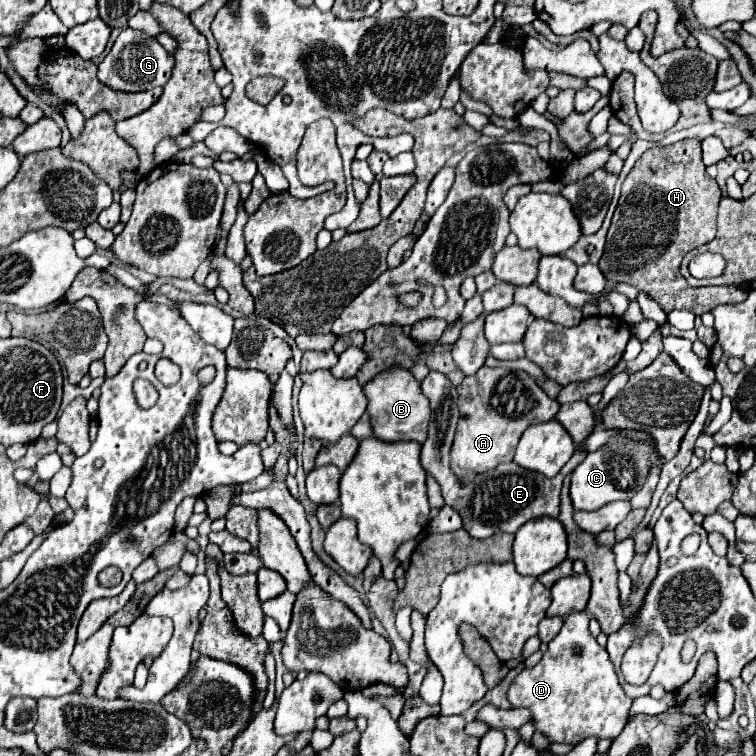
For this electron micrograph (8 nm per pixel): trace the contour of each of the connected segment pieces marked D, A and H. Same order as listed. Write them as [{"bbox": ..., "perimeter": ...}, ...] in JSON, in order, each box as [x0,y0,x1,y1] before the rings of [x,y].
[{"bbox":[508,611,632,743],"perimeter":[[[576,611],[564,619],[562,631],[548,643],[548,651],[542,655],[540,663],[532,669],[524,669],[510,685],[508,699],[512,707],[526,707],[532,711],[532,721],[536,723],[536,729],[540,729],[550,741],[554,743],[580,743],[586,737],[606,737],[616,739],[616,735],[624,729],[628,709],[632,705],[632,699],[626,697],[624,689],[618,683],[618,677],[614,673],[614,665],[608,659],[608,653],[604,647],[596,643],[596,639],[588,631],[590,623],[588,611]]]},{"bbox":[452,367,558,483],"perimeter":[[[482,367],[478,373],[466,377],[462,385],[458,385],[458,407],[460,407],[460,421],[458,421],[458,431],[452,443],[452,471],[462,483],[470,483],[474,475],[484,473],[488,469],[494,469],[500,463],[510,463],[514,457],[514,449],[518,445],[518,439],[522,433],[542,421],[554,419],[558,411],[558,401],[550,399],[536,383],[534,379],[524,373],[524,371],[508,371],[500,367]]]},{"bbox":[598,139,746,315],"perimeter":[[[682,139],[670,147],[646,151],[622,185],[606,249],[598,263],[600,271],[612,283],[634,285],[648,293],[666,313],[686,309],[694,315],[704,315],[716,305],[744,301],[746,291],[738,287],[690,287],[680,275],[682,257],[716,237],[718,203],[720,187],[706,175],[700,139]]]}]

